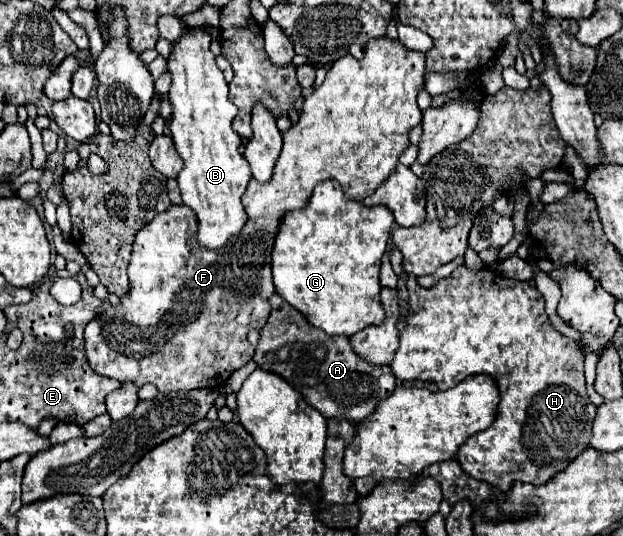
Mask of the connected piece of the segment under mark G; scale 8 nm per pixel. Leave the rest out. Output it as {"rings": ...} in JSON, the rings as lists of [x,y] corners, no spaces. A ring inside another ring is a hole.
{"rings":[[[329,180],[327,188],[314,188],[306,208],[280,220],[272,248],[276,292],[326,334],[352,336],[370,324],[380,324],[386,314],[380,302],[380,264],[392,222],[388,208],[368,208],[346,198],[335,180]]]}

